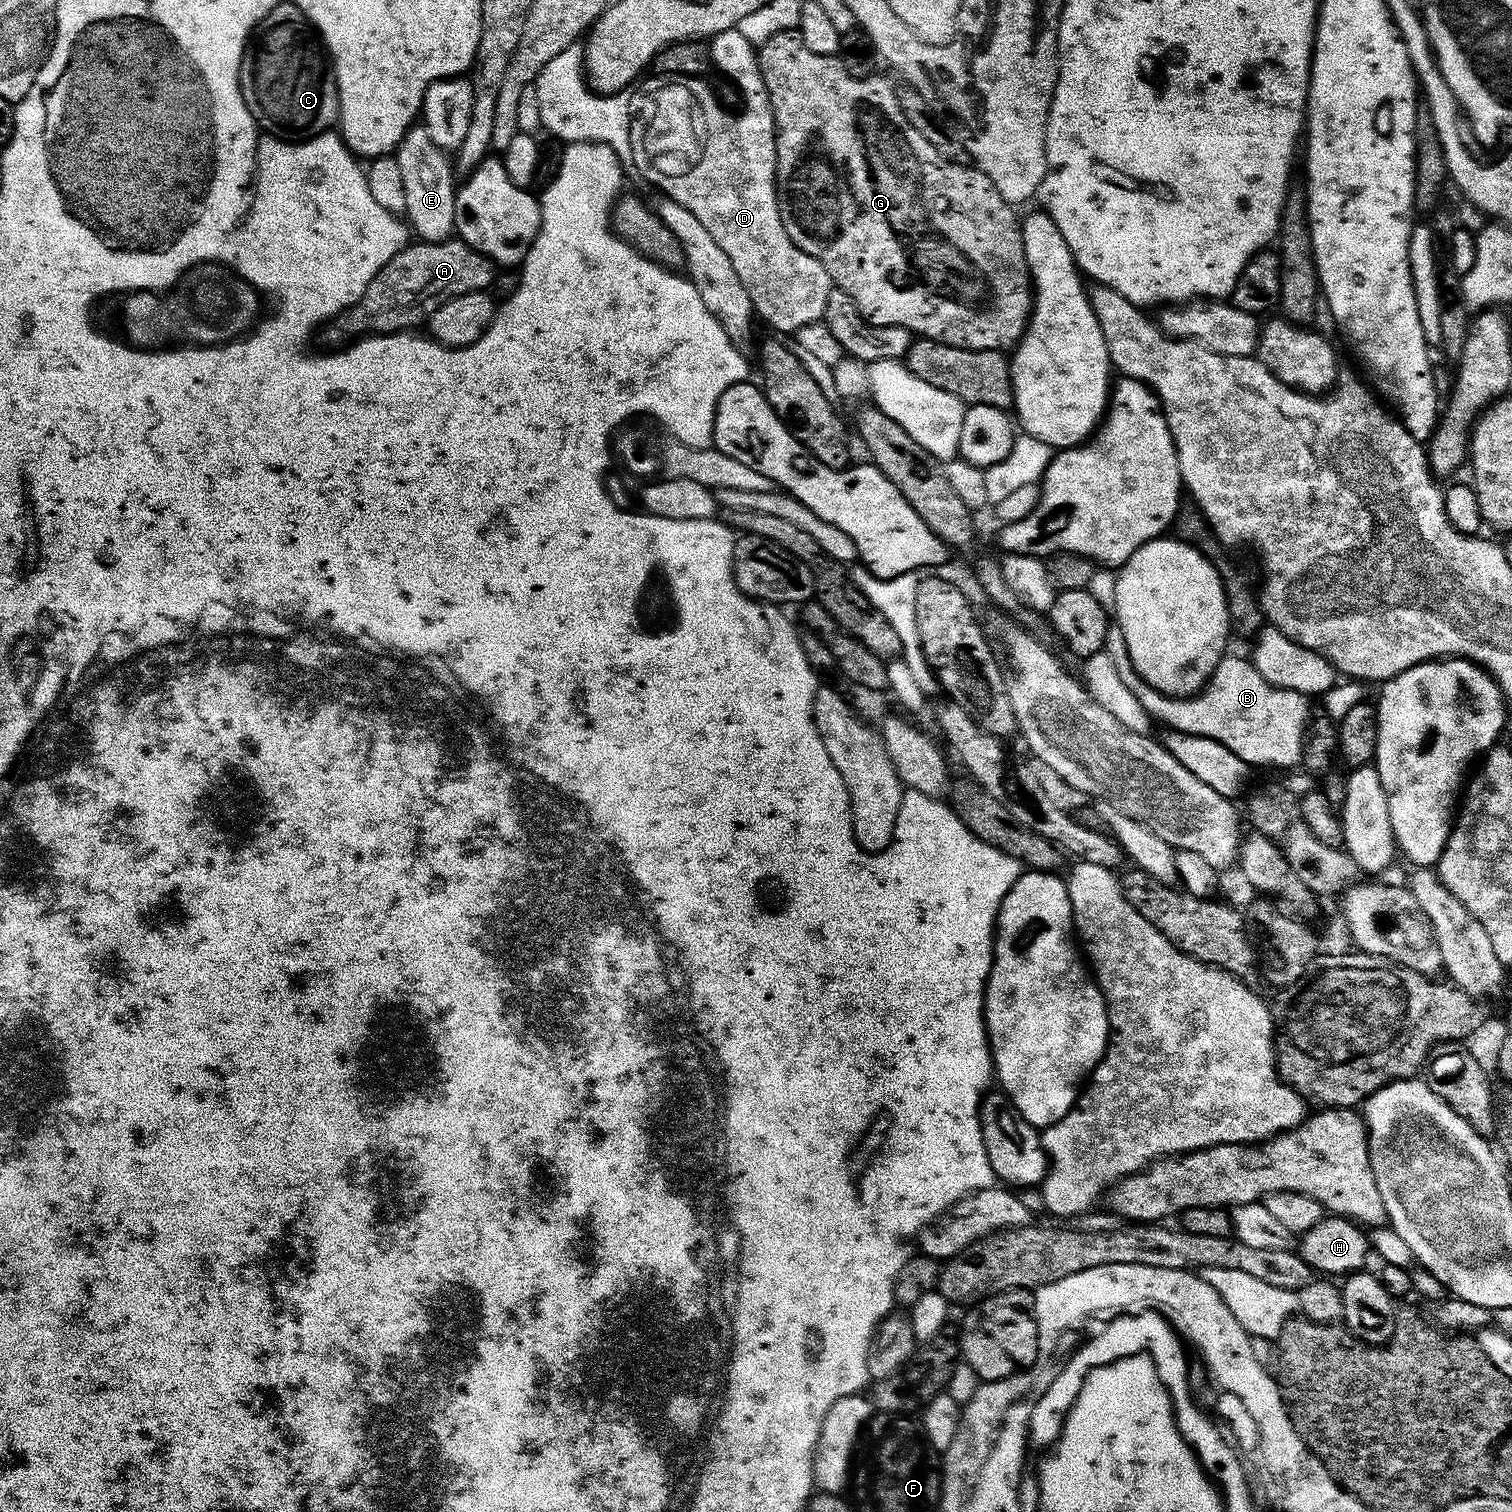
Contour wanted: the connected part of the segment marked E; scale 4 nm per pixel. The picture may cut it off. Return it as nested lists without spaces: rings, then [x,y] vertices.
[[[413,126],[396,147],[394,155],[402,173],[406,193],[403,215],[411,231],[415,235],[417,232],[420,235],[417,237],[426,244],[437,244],[449,239],[456,231],[454,202],[458,187],[454,164],[449,153],[436,145],[434,138],[430,138],[430,134],[423,126]]]

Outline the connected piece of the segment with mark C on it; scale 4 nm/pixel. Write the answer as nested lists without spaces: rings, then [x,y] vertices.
[[[290,2],[274,6],[274,10],[262,18],[256,25],[248,44],[244,48],[244,57],[240,63],[240,89],[242,98],[265,133],[277,138],[307,138],[327,132],[337,123],[340,111],[340,91],[336,89],[336,74],[330,63],[330,57],[308,18]]]

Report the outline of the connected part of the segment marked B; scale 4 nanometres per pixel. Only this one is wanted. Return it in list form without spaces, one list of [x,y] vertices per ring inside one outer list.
[[[1225,654],[1216,669],[1212,671],[1208,683],[1194,696],[1165,696],[1158,689],[1147,686],[1142,690],[1133,689],[1134,697],[1138,698],[1138,702],[1153,721],[1161,720],[1165,724],[1163,726],[1165,729],[1214,738],[1222,742],[1222,746],[1234,750],[1234,754],[1238,754],[1238,758],[1242,758],[1250,766],[1273,764],[1276,768],[1288,768],[1291,764],[1301,763],[1304,730],[1310,719],[1309,697],[1303,696],[1301,692],[1286,690],[1266,682],[1266,678],[1258,674],[1251,659],[1244,657],[1243,660],[1240,656]]]

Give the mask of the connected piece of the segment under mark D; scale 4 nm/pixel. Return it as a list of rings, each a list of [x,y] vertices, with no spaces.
[[[737,27],[727,28],[716,36],[711,37],[710,60],[715,68],[717,66],[724,75],[731,79],[729,80],[731,87],[735,88],[738,93],[738,109],[740,108],[740,113],[735,116],[732,110],[729,110],[721,103],[717,93],[715,96],[708,89],[707,79],[699,76],[652,74],[652,77],[640,89],[635,90],[632,97],[632,133],[630,134],[630,142],[632,143],[634,162],[637,163],[640,175],[645,181],[648,179],[654,187],[661,188],[664,191],[661,193],[667,199],[678,202],[678,206],[686,206],[686,210],[690,210],[690,214],[694,214],[694,218],[698,218],[698,222],[702,222],[702,226],[706,226],[706,231],[714,237],[714,242],[718,242],[719,248],[726,253],[726,258],[730,258],[730,263],[734,265],[734,271],[738,273],[738,278],[742,278],[742,286],[746,286],[746,294],[750,294],[755,315],[759,319],[761,316],[770,327],[777,328],[780,332],[795,334],[800,328],[808,324],[823,321],[824,311],[826,310],[826,298],[830,298],[830,294],[834,291],[834,285],[830,274],[826,274],[822,262],[818,262],[813,256],[803,252],[790,238],[790,234],[786,234],[786,226],[782,222],[782,214],[778,206],[778,198],[776,197],[776,123],[774,122],[774,114],[772,113],[770,98],[766,90],[766,82],[762,78],[757,45],[747,41],[745,35],[740,34]]]

